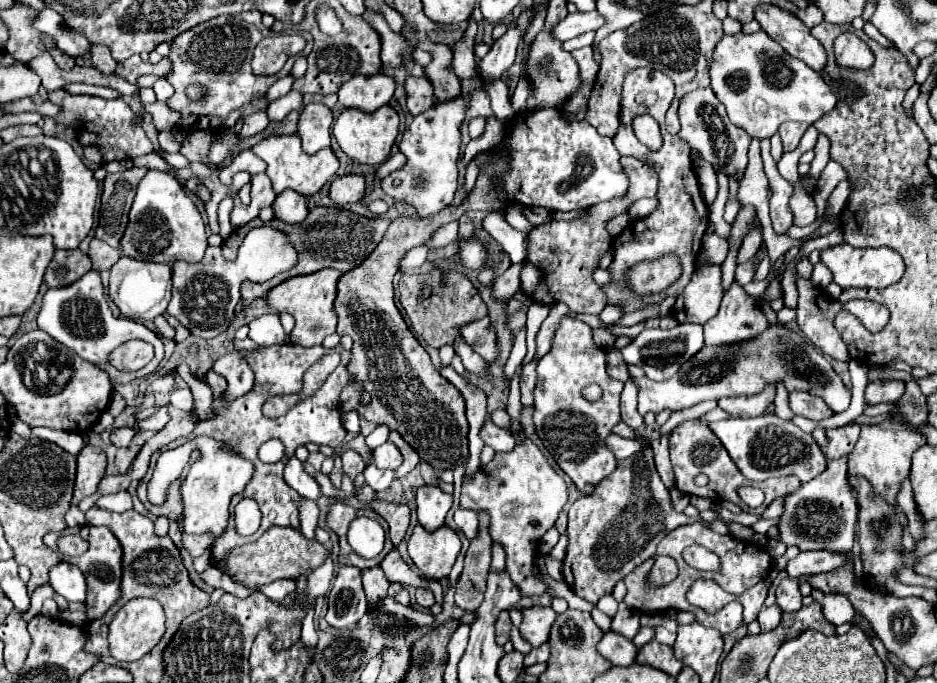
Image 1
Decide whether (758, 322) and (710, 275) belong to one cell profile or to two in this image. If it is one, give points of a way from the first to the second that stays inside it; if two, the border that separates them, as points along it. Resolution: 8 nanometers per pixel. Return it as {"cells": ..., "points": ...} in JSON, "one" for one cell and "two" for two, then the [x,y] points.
{"cells":"two","points":[[703,326],[710,319],[712,319],[712,317],[715,317],[717,315],[725,290]]}

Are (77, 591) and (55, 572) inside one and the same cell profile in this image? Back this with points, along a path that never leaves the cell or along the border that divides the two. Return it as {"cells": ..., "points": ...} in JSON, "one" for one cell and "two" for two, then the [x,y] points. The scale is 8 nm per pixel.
{"cells":"one","points":[[64,586]]}

